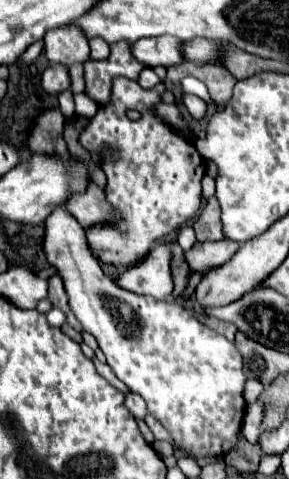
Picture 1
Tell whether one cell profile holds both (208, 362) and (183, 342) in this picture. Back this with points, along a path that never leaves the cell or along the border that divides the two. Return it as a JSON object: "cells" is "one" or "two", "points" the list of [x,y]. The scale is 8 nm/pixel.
{"cells":"one","points":[[198,348]]}

